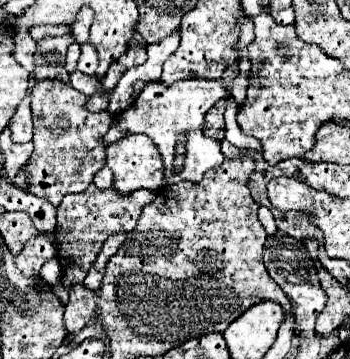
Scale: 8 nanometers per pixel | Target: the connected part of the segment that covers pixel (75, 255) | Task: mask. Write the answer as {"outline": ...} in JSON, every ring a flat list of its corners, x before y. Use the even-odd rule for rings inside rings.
{"outline":[[90,185,82,193,66,195,58,207,58,225,56,225,56,237,58,237,58,261,62,265,62,277,58,281,58,287,54,285,54,295,66,305,70,285,82,285,86,273,90,271,90,265,94,265,94,257,98,257,104,241,110,235,116,233,128,233,136,227,138,217,142,213,142,207,154,201,156,193,150,189,138,189,132,195,118,195,114,189,98,189,96,185]]}

